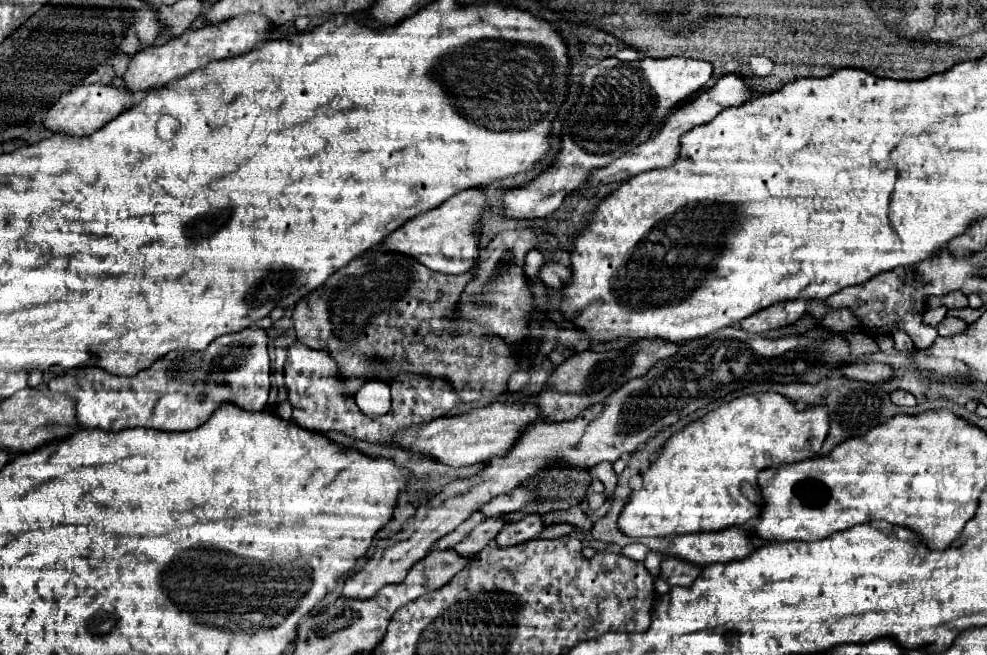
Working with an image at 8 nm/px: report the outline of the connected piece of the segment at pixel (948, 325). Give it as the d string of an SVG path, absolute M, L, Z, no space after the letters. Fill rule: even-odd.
M946 316L946 318L938 324L938 334L940 334L940 336L964 334L966 330L968 330L968 322L964 322L962 318L954 318L954 316Z

